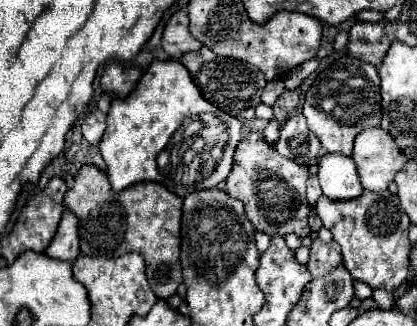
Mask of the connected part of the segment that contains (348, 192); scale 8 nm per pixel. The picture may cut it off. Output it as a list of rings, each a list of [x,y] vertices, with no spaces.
[[[324,154],[318,162],[318,182],[324,196],[332,200],[352,200],[362,194],[356,164],[342,154]]]

